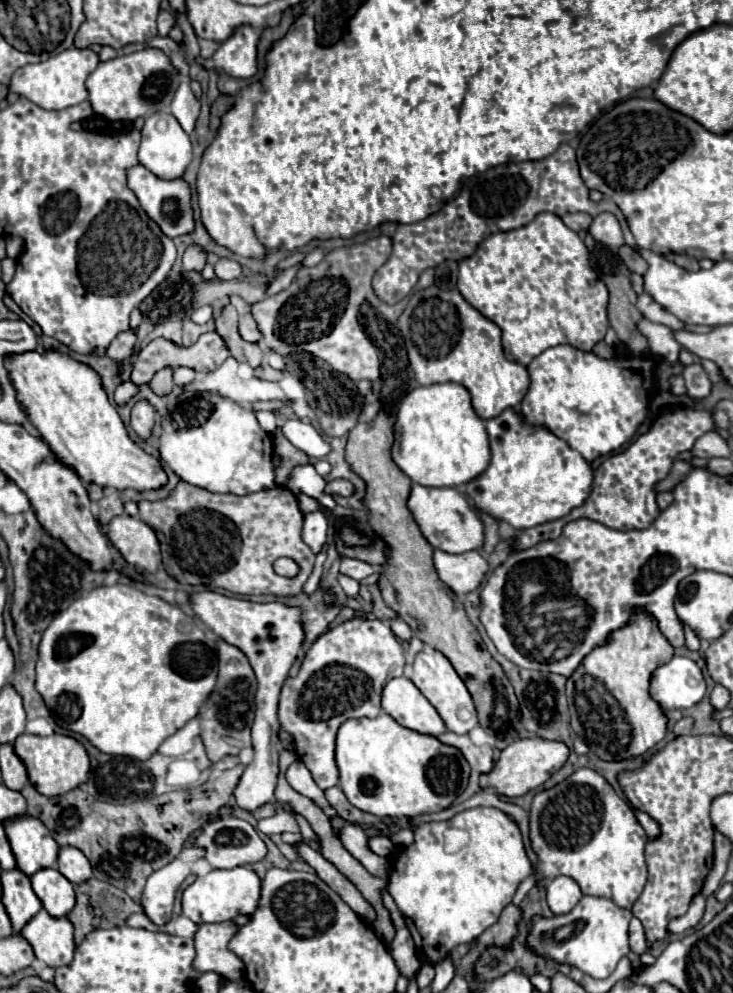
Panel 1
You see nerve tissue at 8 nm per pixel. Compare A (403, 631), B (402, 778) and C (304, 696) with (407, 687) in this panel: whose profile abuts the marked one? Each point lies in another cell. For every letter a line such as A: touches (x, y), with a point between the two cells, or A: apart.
A: apart
B: touches (408, 728)
C: touches (383, 688)

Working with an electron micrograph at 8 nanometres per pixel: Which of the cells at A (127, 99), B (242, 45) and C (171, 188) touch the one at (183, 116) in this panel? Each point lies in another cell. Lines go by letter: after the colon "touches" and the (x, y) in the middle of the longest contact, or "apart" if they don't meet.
A: touches (174, 95)
B: apart
C: apart

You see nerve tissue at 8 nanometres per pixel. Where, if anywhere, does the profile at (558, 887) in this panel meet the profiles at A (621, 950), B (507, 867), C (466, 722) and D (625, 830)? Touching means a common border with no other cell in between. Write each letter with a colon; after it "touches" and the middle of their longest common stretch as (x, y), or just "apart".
A: touches (570, 909)
B: apart
C: apart
D: touches (570, 878)

